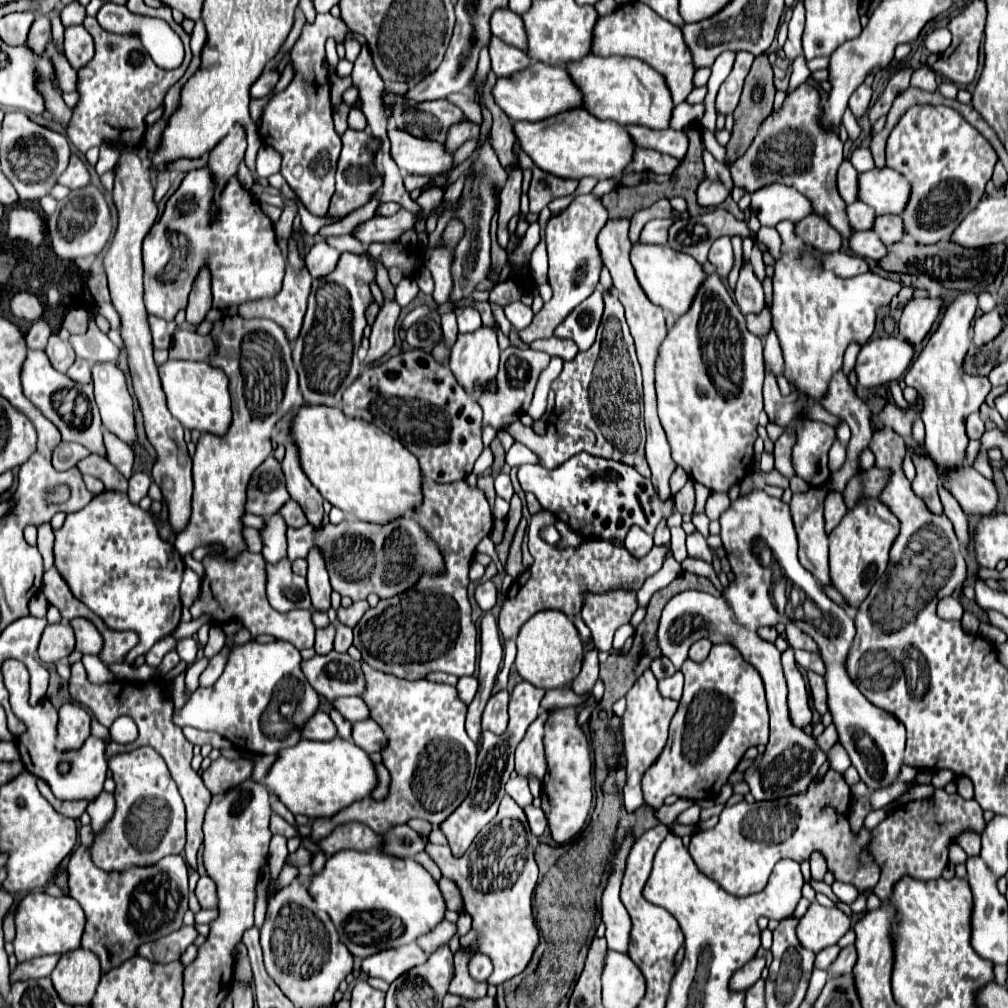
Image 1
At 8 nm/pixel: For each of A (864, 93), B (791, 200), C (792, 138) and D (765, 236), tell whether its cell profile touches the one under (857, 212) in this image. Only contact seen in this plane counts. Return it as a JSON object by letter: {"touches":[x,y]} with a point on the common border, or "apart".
{"A":"apart","B":"apart","C":{"touches":[848,218]},"D":"apart"}

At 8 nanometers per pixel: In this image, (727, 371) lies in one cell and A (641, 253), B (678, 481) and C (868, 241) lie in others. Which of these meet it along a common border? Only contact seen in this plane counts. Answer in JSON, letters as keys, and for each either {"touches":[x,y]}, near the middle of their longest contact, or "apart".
{"A":{"touches":[695,296]},"B":{"touches":[684,470]},"C":"apart"}

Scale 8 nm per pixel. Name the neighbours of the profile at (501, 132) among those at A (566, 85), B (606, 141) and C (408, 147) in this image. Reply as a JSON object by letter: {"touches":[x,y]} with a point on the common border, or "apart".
{"A":{"touches":[498,104]},"B":{"touches":[514,131]},"C":"apart"}

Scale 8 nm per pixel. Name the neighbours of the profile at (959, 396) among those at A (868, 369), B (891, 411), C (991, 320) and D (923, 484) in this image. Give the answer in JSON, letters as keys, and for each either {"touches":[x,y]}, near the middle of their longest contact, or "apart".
{"A":{"touches":[908,367]},"B":{"touches":[923,403]},"C":{"touches":[971,331]},"D":{"touches":[932,459]}}

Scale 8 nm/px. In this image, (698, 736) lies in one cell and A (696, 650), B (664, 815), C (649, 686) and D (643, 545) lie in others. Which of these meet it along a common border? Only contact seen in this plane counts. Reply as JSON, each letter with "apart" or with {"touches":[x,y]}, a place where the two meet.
{"A":{"touches":[705,657]},"B":{"touches":[686,798]},"C":{"touches":[659,755]},"D":"apart"}

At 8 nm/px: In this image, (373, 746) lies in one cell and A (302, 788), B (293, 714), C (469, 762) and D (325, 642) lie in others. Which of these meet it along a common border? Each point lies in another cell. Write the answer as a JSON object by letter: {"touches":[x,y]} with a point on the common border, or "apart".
{"A":{"touches":[360,746]},"B":"apart","C":{"touches":[383,730]},"D":"apart"}

